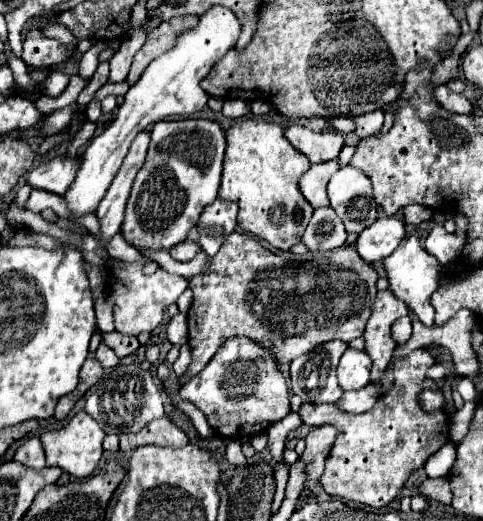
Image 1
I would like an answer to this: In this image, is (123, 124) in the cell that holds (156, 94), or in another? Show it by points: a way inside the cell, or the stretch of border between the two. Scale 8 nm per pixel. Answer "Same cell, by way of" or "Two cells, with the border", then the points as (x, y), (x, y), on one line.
Same cell, by way of (131, 121)

